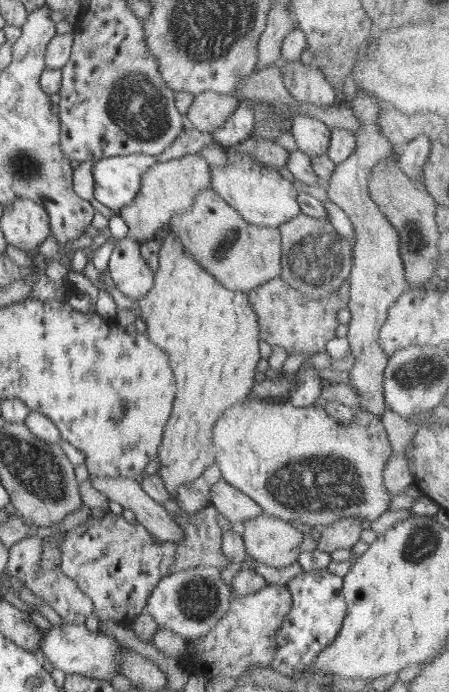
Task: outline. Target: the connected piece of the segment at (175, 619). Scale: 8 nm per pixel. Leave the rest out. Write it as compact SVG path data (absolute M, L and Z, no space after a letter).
M200 565L162 577L145 601L145 611L161 628L168 628L185 640L196 640L208 634L229 608L230 587L220 569L210 565Z

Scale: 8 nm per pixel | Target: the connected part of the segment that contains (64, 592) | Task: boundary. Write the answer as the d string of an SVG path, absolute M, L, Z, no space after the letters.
M32 536L22 538L9 548L9 558L5 571L11 576L16 576L40 598L47 601L66 623L84 623L86 618L94 614L94 604L76 584L76 581L66 576L61 568L54 570L38 570L38 561L42 557L42 538Z

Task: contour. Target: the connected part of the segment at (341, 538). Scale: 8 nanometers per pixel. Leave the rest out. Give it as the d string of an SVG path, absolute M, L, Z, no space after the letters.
M338 519L338 521L320 528L321 536L317 540L317 549L332 554L335 550L352 548L360 539L362 519Z

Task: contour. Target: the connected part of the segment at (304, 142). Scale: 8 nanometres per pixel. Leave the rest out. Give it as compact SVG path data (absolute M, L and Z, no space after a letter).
M294 114L291 132L299 151L307 154L310 158L328 152L331 130L317 117Z

